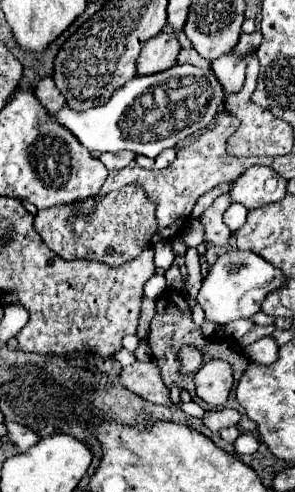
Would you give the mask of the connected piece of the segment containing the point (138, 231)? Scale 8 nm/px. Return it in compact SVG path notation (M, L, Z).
M134 183L106 195L98 203L98 209L86 217L74 217L70 205L40 209L34 215L34 229L36 233L40 233L42 241L64 261L90 259L106 263L110 267L118 267L152 245L150 239L156 233L154 211L154 203L146 197L142 185Z

